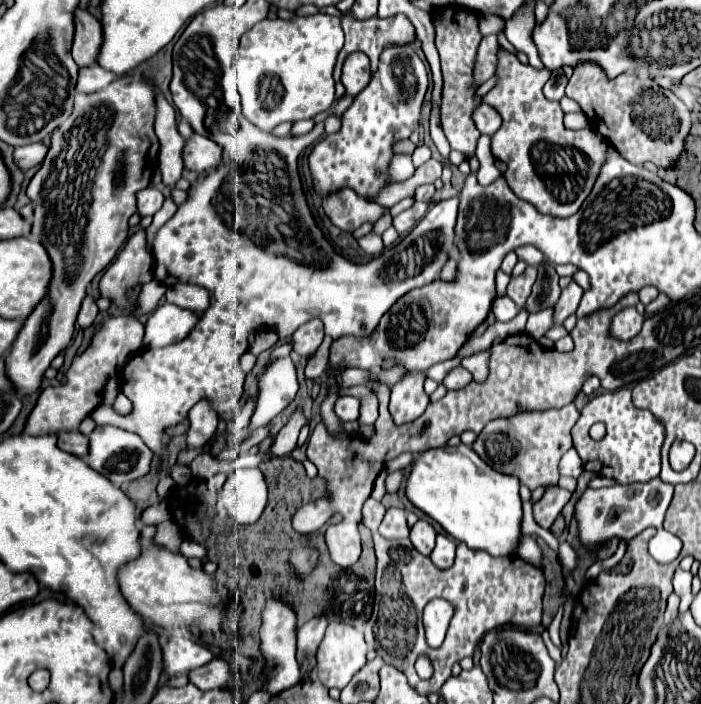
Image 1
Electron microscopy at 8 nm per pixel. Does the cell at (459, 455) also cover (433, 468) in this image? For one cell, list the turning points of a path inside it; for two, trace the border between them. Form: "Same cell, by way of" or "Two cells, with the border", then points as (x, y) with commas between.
Same cell, by way of (446, 468)

